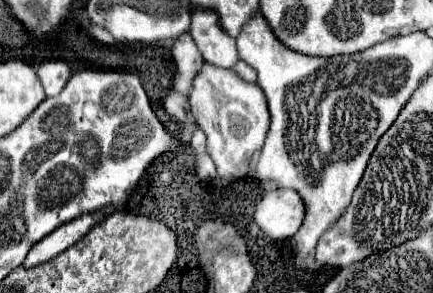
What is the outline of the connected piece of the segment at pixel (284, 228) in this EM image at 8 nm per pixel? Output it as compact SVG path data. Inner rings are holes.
M290 189L266 193L254 207L254 221L272 239L288 239L298 231L304 217L302 199Z

